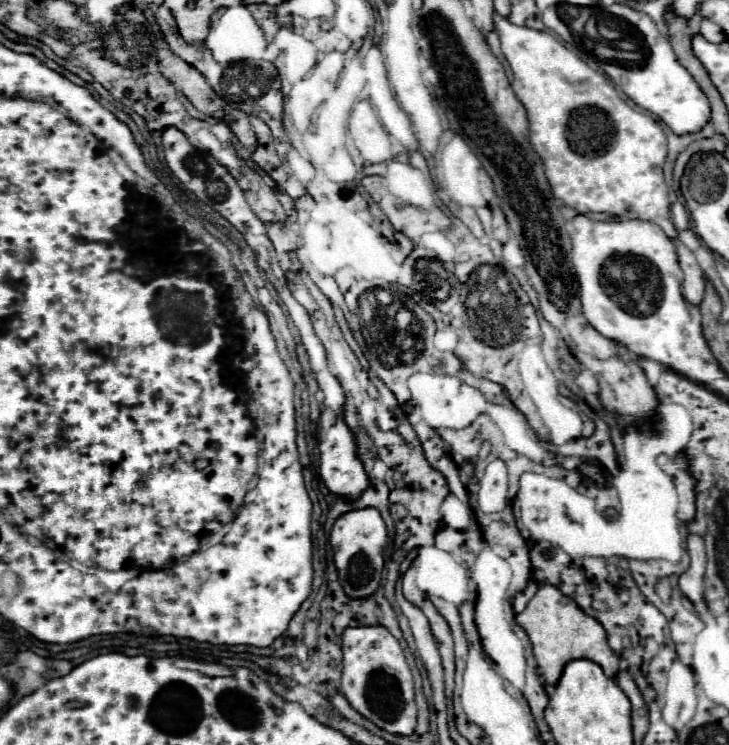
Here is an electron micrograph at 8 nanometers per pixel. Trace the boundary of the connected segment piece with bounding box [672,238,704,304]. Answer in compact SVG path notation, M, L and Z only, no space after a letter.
M672 238L674 246L676 246L676 252L678 252L678 264L684 272L684 284L682 284L682 292L684 292L684 298L690 302L690 304L700 304L702 298L704 298L704 280L702 280L702 268L700 264L696 262L694 254L678 240L678 238Z

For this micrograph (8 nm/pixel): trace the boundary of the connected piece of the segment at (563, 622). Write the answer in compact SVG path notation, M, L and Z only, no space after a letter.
M542 584L538 594L528 602L526 610L516 614L516 622L526 630L528 638L534 646L538 670L546 684L556 684L560 680L564 666L578 658L588 658L588 660L600 664L608 678L614 678L618 674L620 660L610 650L602 624L596 618L582 612L582 608L572 598L564 596L556 586Z

